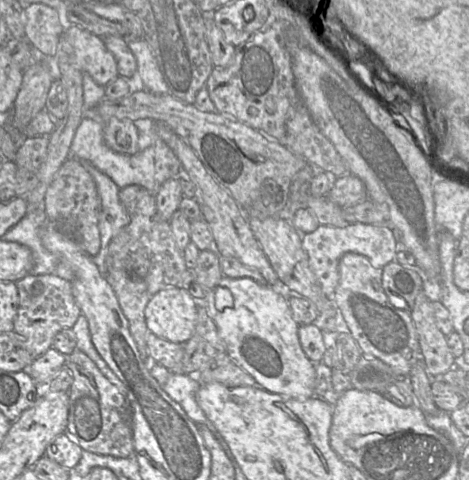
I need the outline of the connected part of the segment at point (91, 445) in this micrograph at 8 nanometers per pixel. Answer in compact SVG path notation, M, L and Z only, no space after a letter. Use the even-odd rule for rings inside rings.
M79 349L66 356L65 367L73 374L66 434L87 452L116 458L134 454L132 409L126 396Z

